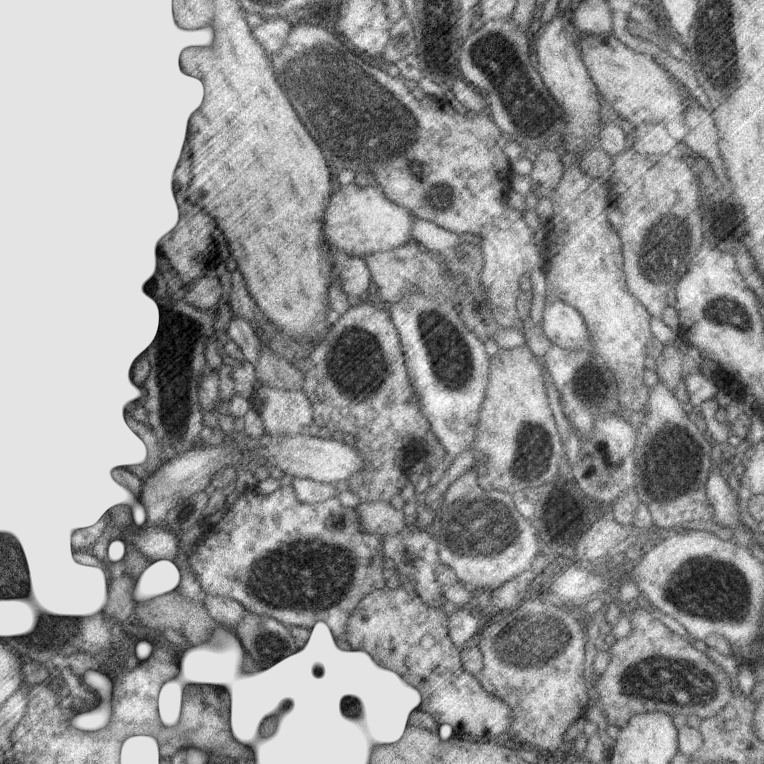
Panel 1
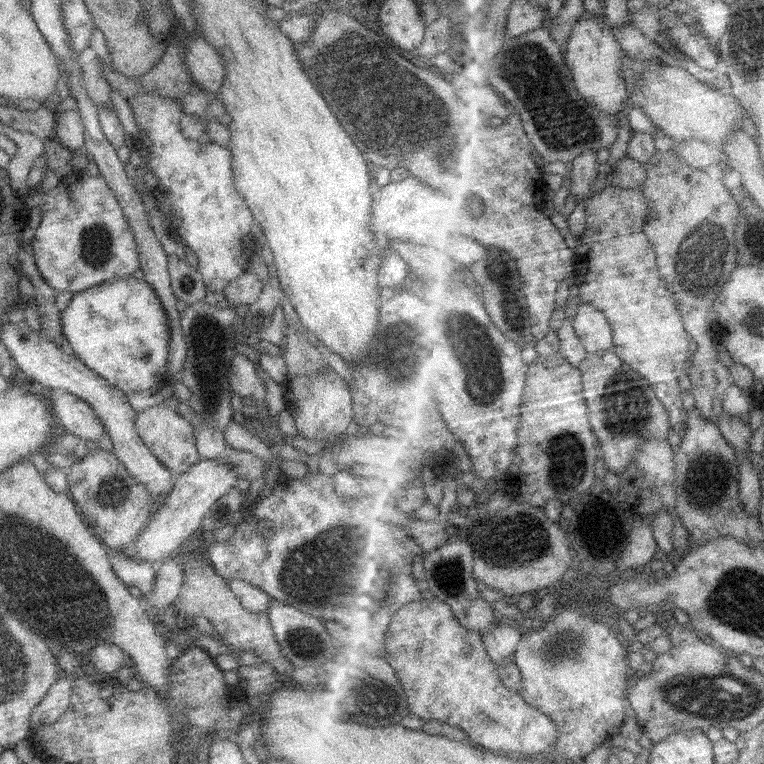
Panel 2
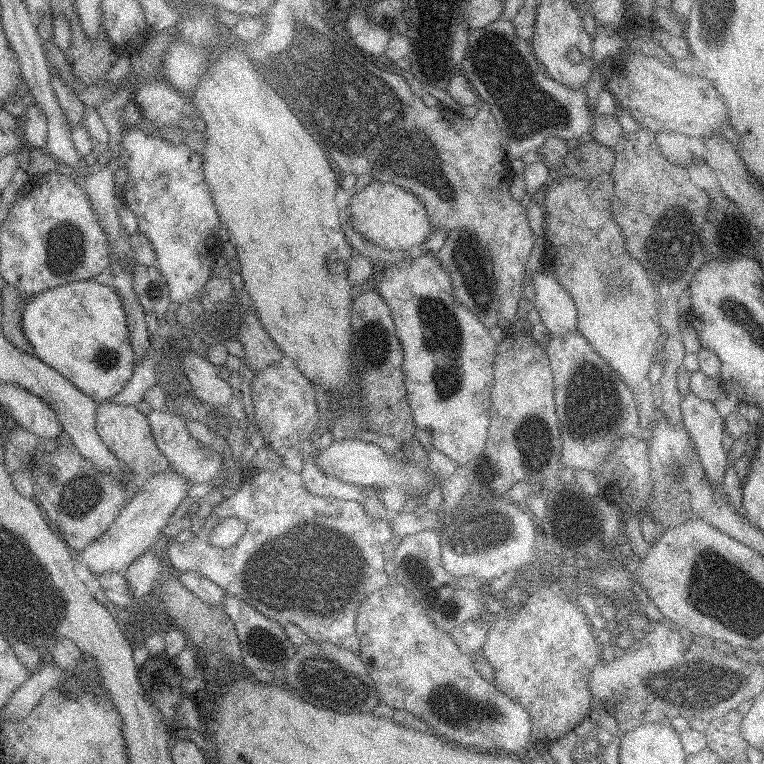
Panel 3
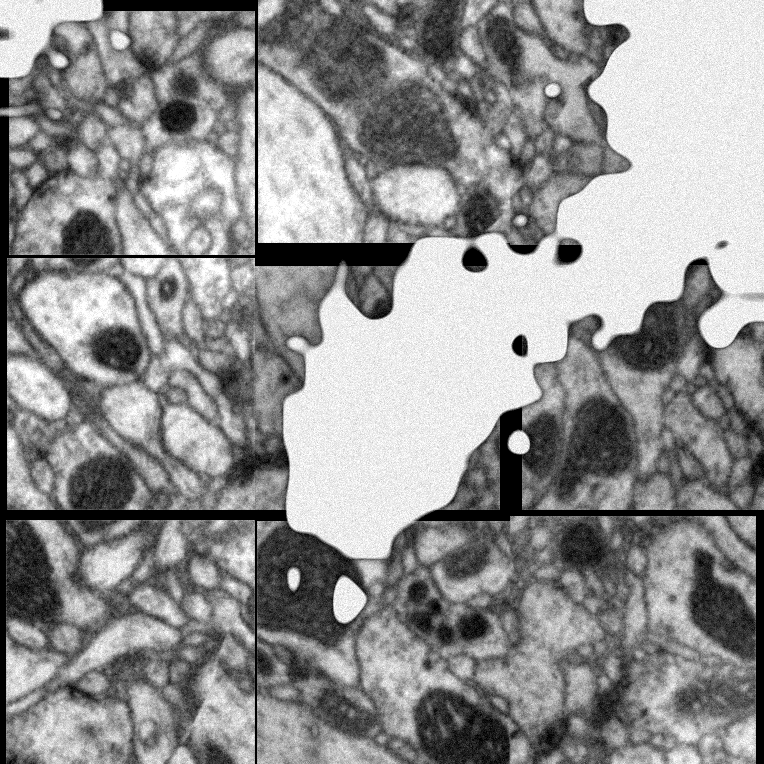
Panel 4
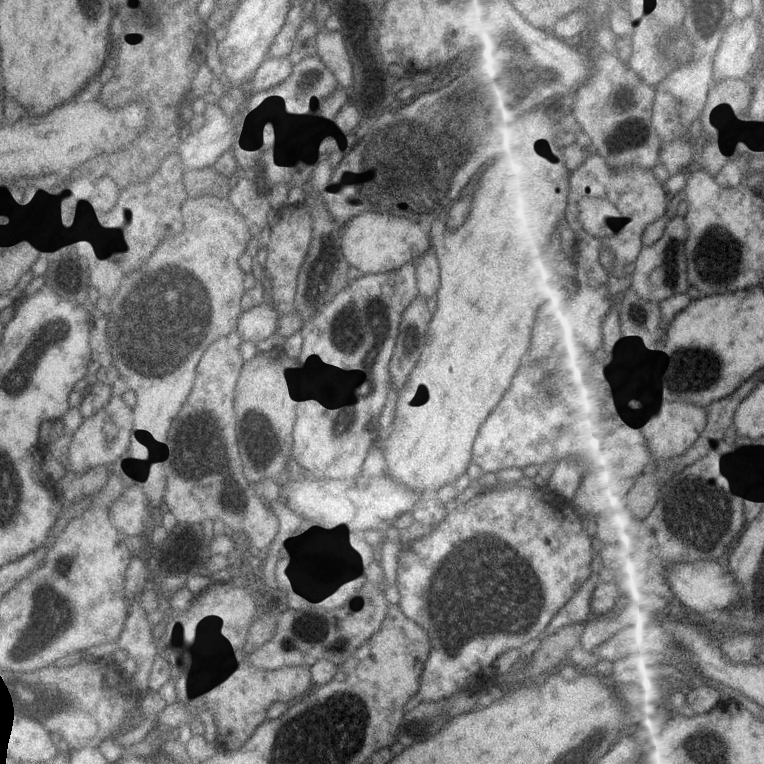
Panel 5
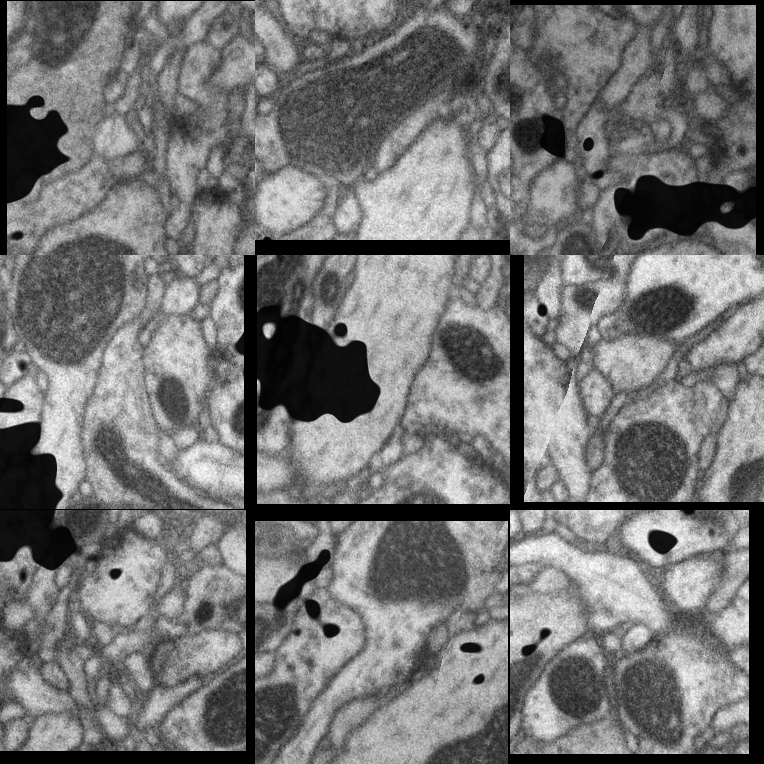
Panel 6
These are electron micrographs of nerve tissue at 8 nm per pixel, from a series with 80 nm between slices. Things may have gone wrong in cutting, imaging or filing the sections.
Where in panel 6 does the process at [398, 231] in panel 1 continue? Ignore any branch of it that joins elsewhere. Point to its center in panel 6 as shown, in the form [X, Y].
[286, 200]

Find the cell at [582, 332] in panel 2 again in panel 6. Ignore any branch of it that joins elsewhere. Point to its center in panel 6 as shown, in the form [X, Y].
[180, 295]

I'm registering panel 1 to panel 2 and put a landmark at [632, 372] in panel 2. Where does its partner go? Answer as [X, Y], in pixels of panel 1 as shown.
[599, 360]

